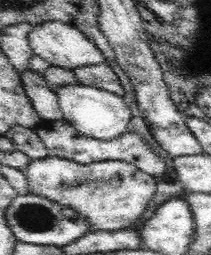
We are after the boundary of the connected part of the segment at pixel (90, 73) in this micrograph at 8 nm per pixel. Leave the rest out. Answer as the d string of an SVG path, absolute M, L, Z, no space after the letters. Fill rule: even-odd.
M106 62L80 65L80 67L73 69L73 72L76 75L77 83L104 89L120 97L124 95L125 91L119 77Z

